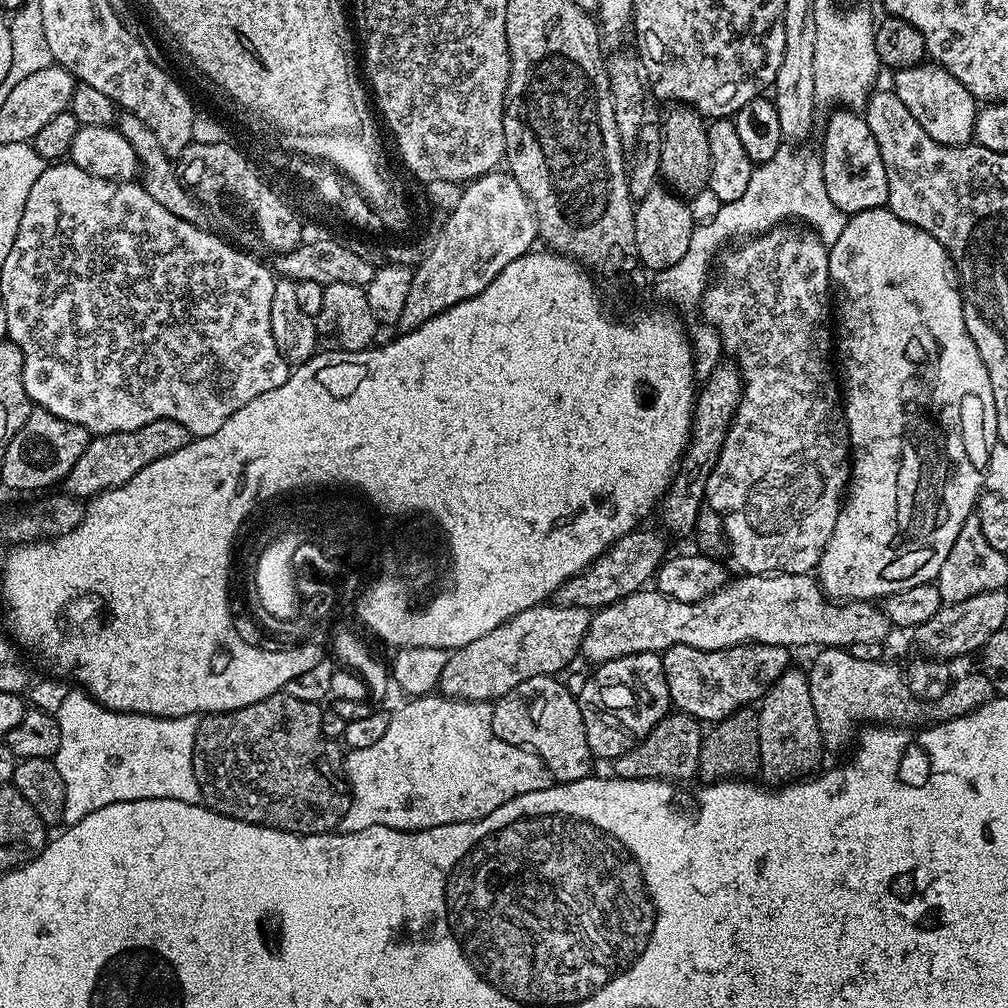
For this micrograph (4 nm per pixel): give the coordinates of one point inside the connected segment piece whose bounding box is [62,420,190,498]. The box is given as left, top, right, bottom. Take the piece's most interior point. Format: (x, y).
(109, 461)

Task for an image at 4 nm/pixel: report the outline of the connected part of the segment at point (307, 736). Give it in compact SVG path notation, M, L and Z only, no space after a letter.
M285 690L276 692L270 698L262 698L262 702L242 706L233 712L213 712L205 715L196 725L196 737L194 738L194 750L192 751L194 778L198 782L198 790L204 807L235 820L256 824L260 828L293 832L299 836L321 836L323 832L339 829L346 810L350 810L352 793L348 786L348 777L344 774L345 753L337 741L328 740L323 736L321 713L320 704L311 704L310 702L302 702L299 698L290 698L290 694Z

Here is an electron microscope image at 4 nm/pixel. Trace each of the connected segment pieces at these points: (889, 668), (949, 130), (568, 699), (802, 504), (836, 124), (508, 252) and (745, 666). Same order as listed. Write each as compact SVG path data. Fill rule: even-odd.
M823 647L817 652L819 653L807 673L815 720L819 724L820 739L825 749L838 750L842 745L848 742L850 744L857 731L857 722L904 726L940 724L971 712L993 699L996 694L988 676L982 670L975 670L976 672L962 677L959 675L939 699L920 700L910 690L903 669L888 660L858 660L845 648Z
M925 62L901 68L895 76L896 96L902 98L902 106L914 114L914 122L918 122L934 142L954 145L967 144L973 139L978 101L966 86L962 86L962 82L958 82L958 78L954 78L954 74L938 63Z
M535 676L514 686L514 690L510 690L492 704L492 729L494 734L498 734L498 738L511 744L525 745L538 753L542 762L546 762L553 781L569 784L593 775L594 757L586 742L586 726L582 722L580 701L568 689L568 685L563 679L556 676Z
M777 226L770 232L745 239L733 252L725 251L718 260L718 271L714 279L704 289L702 312L709 325L718 330L720 341L724 343L725 353L732 352L731 359L744 378L744 397L740 400L738 410L732 419L722 454L704 486L706 504L711 507L722 521L723 535L728 535L728 544L732 547L732 556L744 574L783 574L793 576L803 572L811 573L817 567L824 553L830 534L834 534L834 522L838 514L850 479L850 445L848 443L848 423L844 420L842 392L838 380L832 377L834 360L834 304L830 299L830 281L828 279L829 245L823 244L819 236L811 230L799 232L796 226Z
M836 110L824 128L824 152L819 153L822 174L826 182L826 194L834 206L845 214L882 208L888 203L886 166L882 166L882 154L870 126L866 126L863 115L856 110Z
M493 170L487 176L476 177L464 190L456 205L451 205L446 226L434 250L415 265L410 294L406 294L406 306L398 321L401 329L422 326L450 306L482 294L482 290L486 290L510 262L525 256L535 245L532 243L537 243L532 204L513 176Z
M755 642L709 652L685 644L670 646L663 652L662 659L671 707L701 722L724 720L731 712L755 705L790 667L788 656L787 648Z

